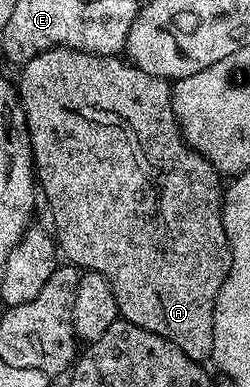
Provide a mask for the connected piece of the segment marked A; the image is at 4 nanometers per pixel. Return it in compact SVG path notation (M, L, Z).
M53 48L47 52L36 54L27 64L21 65L22 77L16 81L18 99L26 115L26 128L30 132L30 148L34 151L34 170L36 184L46 195L46 204L50 207L50 216L54 219L53 235L57 247L67 261L79 270L100 274L110 283L112 294L118 303L119 317L144 330L152 330L152 334L160 334L160 338L168 338L188 358L206 362L213 357L212 326L214 325L214 307L220 286L224 286L224 278L228 278L228 270L232 262L230 243L222 221L222 205L224 203L224 184L221 184L219 172L204 159L200 152L191 148L182 137L178 127L178 119L174 113L174 94L171 81L144 74L129 62L122 64L123 57L93 56L90 52L81 52L71 48Z

